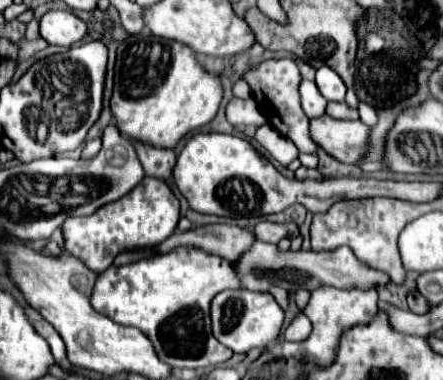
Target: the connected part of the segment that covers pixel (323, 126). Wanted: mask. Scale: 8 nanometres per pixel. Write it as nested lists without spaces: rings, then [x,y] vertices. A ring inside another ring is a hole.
[[[327,113],[311,119],[309,123],[311,139],[333,159],[341,163],[357,163],[367,147],[369,127],[357,121],[333,119]]]

